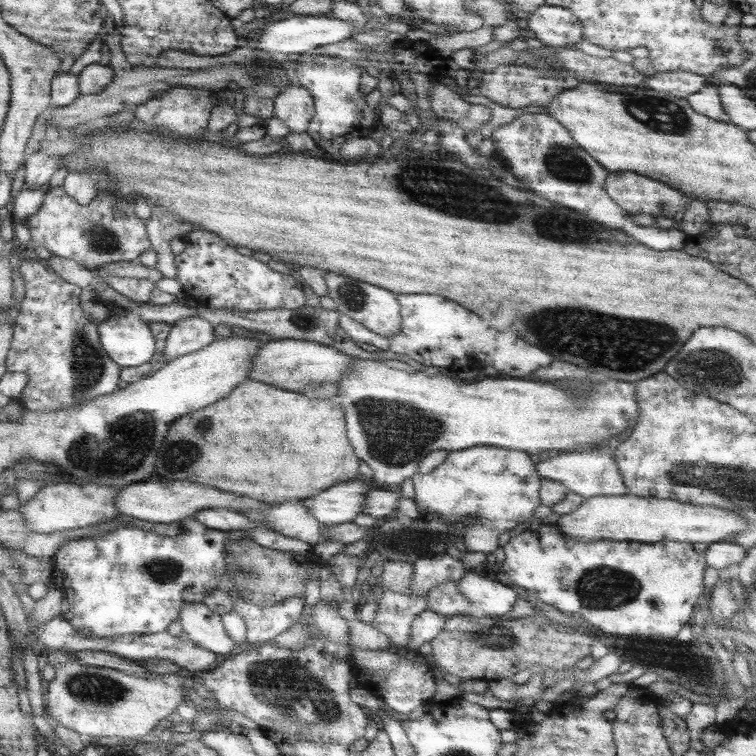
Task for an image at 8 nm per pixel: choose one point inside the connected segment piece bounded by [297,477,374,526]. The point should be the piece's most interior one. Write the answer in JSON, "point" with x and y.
{"point":[341,503]}

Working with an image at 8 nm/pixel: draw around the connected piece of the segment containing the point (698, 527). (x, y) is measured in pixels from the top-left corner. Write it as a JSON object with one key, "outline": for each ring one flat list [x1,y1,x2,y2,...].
{"outline":[[633,495,612,497,593,496,582,499,577,509,560,515,555,526,574,541,635,541,652,543,675,541,687,544,711,544,723,542,747,528,745,521,736,513,716,506,699,506,677,502,667,498,643,498]]}

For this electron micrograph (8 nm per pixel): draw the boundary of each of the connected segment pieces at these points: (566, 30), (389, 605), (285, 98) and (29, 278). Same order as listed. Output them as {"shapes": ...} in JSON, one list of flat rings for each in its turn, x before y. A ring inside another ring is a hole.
{"shapes":[[[538,6,523,24,545,46,573,46,581,39,580,22,562,6]],[[387,590,377,600,374,628,389,638,391,645,407,646,410,641,411,621,426,610,426,593,412,597,406,592]],[[299,81,288,86,275,98,275,118,285,126,286,132,307,132,316,113,313,95]],[[28,253,22,257,22,263,20,267,20,275,24,278,25,287,25,302,17,309,14,322,14,338,11,345,11,350,8,354,7,366,8,372,27,374,30,377,29,384,25,387,23,394,19,397,19,400,25,405,26,410,32,410,33,412,53,412,54,410,67,410,75,404,83,404,89,402,94,398,101,396,108,396,113,394,116,390,119,390,119,382,121,382,121,370,122,367,117,365,117,362,113,362,111,358,105,352,100,340,99,328,81,308,81,288,73,285,73,283,62,279,57,272,51,270,45,261,41,261,32,254]]]}

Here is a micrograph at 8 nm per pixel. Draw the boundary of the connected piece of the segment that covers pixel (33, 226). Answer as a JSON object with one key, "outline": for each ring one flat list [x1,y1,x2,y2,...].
{"outline":[[64,185,53,187,45,195,39,212,28,218,28,251,44,246,52,255,76,260,92,270,110,262,138,259,152,248,146,221,135,214,132,202,116,206,119,202,115,196,117,194,103,189,89,204,82,205,65,190]]}

